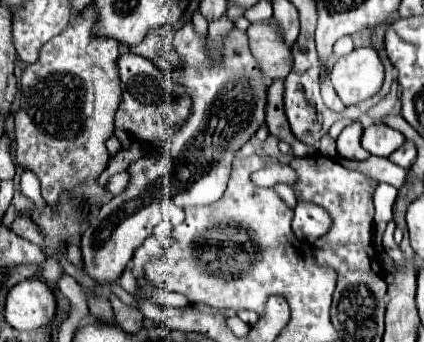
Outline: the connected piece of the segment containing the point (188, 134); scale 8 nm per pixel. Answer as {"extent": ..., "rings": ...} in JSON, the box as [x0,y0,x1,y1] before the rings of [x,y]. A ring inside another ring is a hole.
{"extent":[82,24,266,286],"rings":[[[192,24],[174,32],[174,50],[184,60],[182,70],[170,70],[166,76],[172,82],[180,82],[190,90],[194,100],[194,110],[188,120],[172,136],[172,146],[162,150],[162,158],[154,164],[150,158],[140,158],[130,164],[128,172],[132,180],[128,188],[104,202],[96,214],[90,216],[88,228],[82,232],[82,268],[96,280],[98,286],[116,284],[132,260],[134,250],[152,234],[154,226],[160,222],[160,200],[174,200],[176,206],[202,206],[216,202],[228,182],[232,160],[238,148],[248,142],[248,138],[264,124],[266,92],[262,76],[254,56],[248,50],[248,38],[244,32],[232,32],[232,42],[228,42],[228,54],[224,54],[222,64],[214,64],[206,56],[206,38],[194,32]]]}

